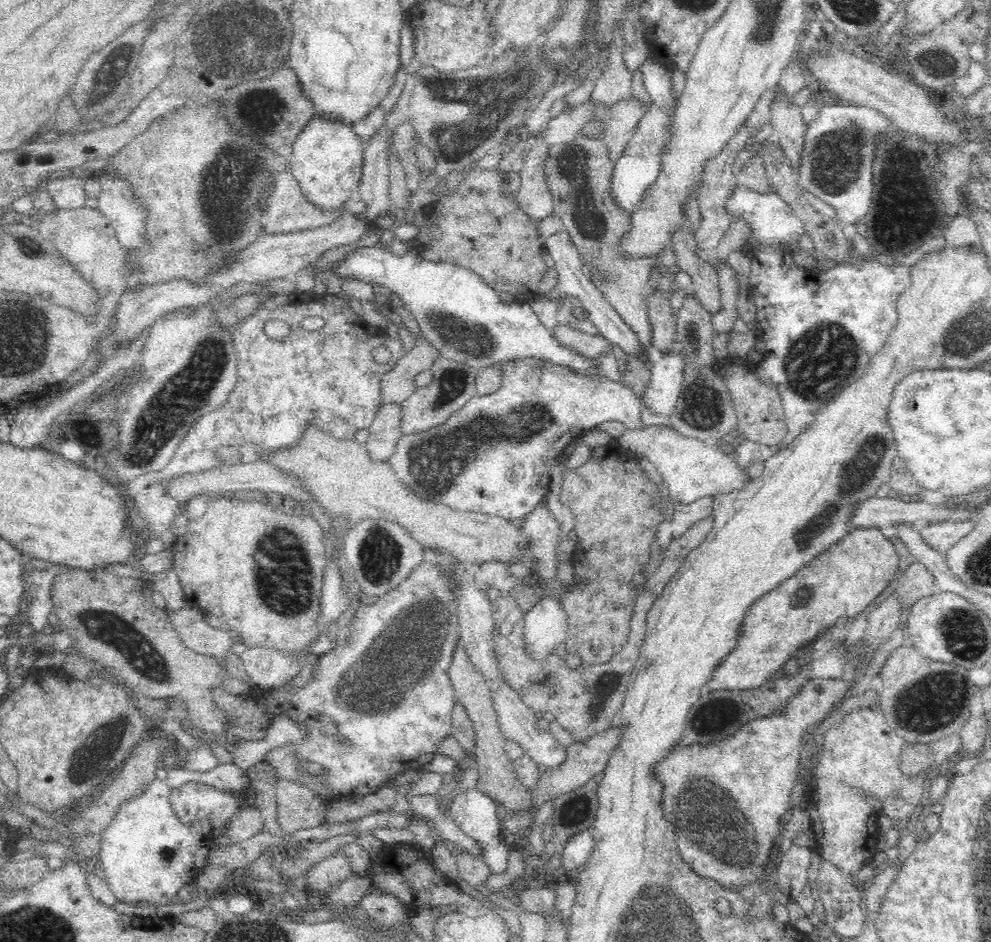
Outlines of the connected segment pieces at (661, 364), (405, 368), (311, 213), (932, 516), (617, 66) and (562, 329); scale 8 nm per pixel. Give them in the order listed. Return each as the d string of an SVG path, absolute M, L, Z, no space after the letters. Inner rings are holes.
M650 347L651 375L645 386L643 406L653 414L669 416L676 408L684 380L684 357L678 348L670 353Z
M419 333L415 346L404 353L398 362L381 380L381 404L402 404L416 390L414 378L423 370L428 370L441 356L438 350L428 345L424 334Z
M284 171L284 174L278 176L276 180L276 188L274 194L270 198L270 206L264 210L264 216L260 220L260 224L264 226L265 235L268 234L290 234L290 232L314 230L320 226L328 226L334 220L338 220L343 214L343 210L328 211L310 205L301 193L300 185L293 173Z
M874 495L873 497L861 500L856 506L849 520L849 526L854 526L856 529L869 528L885 528L896 526L904 523L914 523L916 520L924 519L928 522L938 522L950 520L952 513L955 513L963 505L963 499L960 497L946 497L944 501L938 504L928 504L922 500L919 501L904 501L898 497L880 498Z
M619 42L608 46L608 60L603 73L596 79L590 101L598 105L614 105L630 100L632 95L632 73L626 69L622 53L625 43Z
M557 323L552 334L560 344L564 344L567 348L589 359L613 352L613 344L601 334L590 335L573 329L565 323Z

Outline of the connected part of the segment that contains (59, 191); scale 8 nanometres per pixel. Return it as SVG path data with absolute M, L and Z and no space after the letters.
M58 177L51 182L45 182L44 187L50 194L53 209L75 210L85 206L88 199L84 193L86 179L80 177Z

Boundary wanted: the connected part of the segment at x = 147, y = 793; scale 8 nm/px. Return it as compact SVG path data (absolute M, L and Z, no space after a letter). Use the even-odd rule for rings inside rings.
M234 763L219 764L206 772L171 767L164 777L153 781L140 796L122 802L112 824L102 832L99 852L104 879L118 901L168 904L175 899L180 888L193 882L206 867L210 848L216 840L214 829L208 822L181 824L172 810L171 792L188 782L203 782L232 794L240 793L251 784L247 771Z

